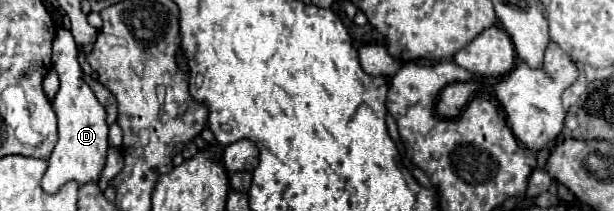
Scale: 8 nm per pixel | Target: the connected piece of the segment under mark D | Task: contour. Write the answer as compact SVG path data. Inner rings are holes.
M57 28L57 36L53 40L53 70L59 74L59 92L53 98L53 110L59 120L59 140L49 158L49 168L43 174L43 190L55 194L67 180L75 180L79 184L97 182L107 156L107 124L105 124L105 108L97 102L95 92L85 82L85 74L79 66L79 50L73 40L71 30Z

